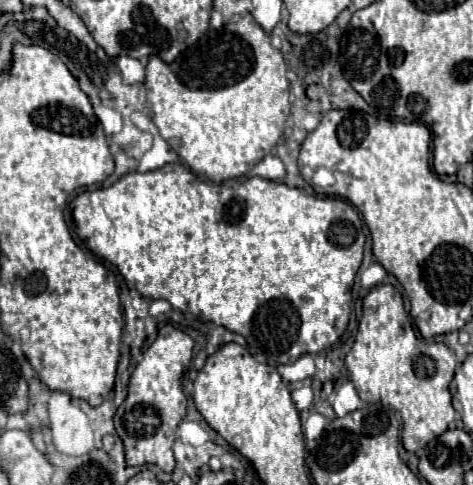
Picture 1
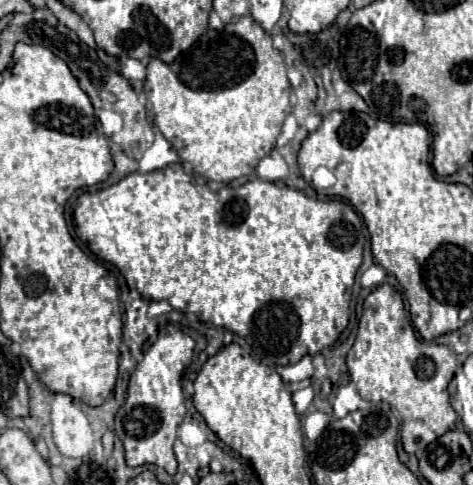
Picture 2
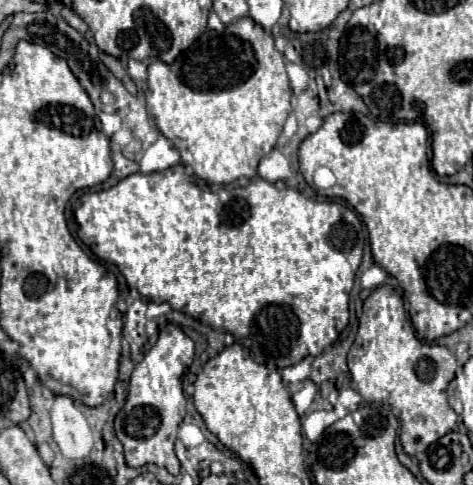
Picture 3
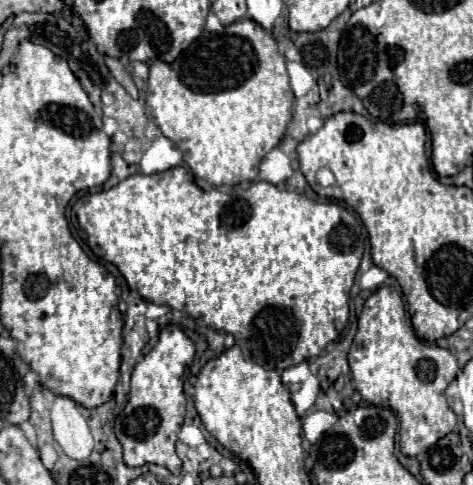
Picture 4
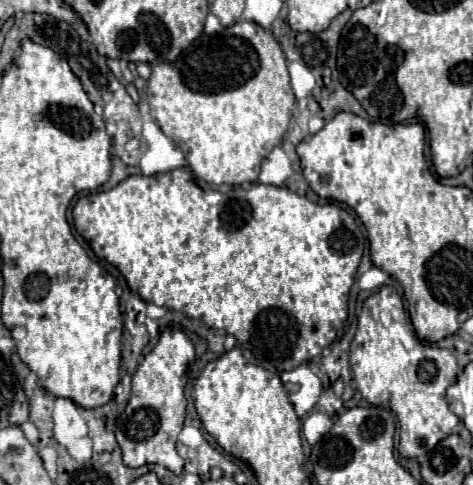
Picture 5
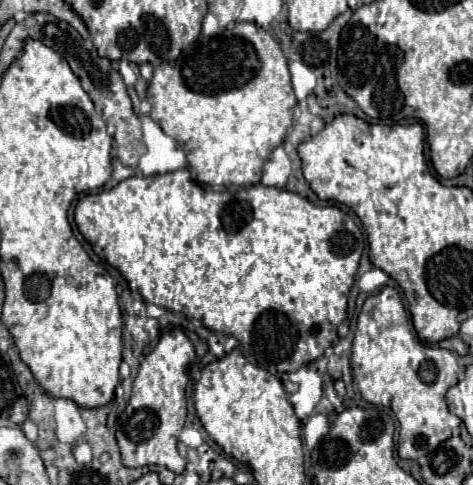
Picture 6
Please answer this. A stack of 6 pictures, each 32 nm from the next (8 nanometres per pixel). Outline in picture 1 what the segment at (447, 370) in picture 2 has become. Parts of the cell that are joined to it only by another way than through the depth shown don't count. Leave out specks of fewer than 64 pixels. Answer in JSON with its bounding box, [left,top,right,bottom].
[346,284,456,452]

